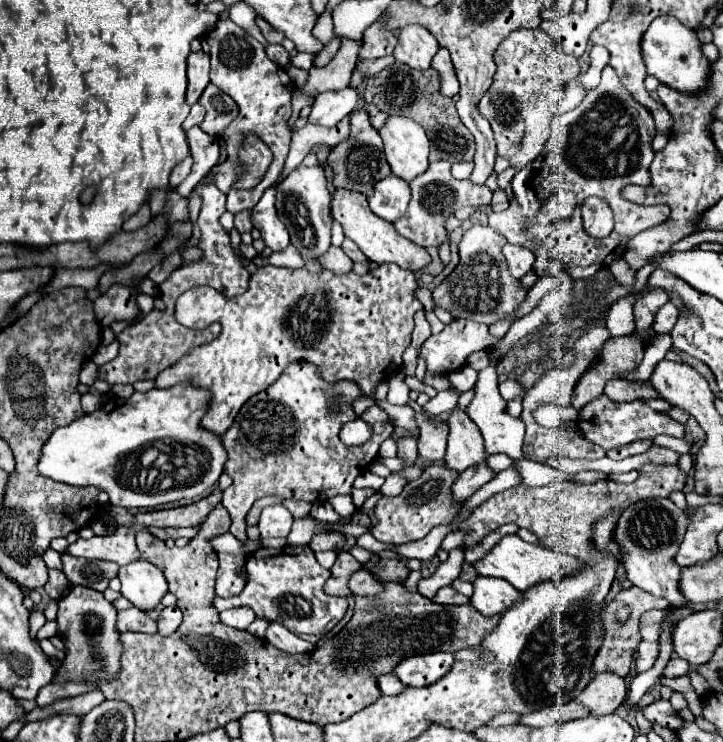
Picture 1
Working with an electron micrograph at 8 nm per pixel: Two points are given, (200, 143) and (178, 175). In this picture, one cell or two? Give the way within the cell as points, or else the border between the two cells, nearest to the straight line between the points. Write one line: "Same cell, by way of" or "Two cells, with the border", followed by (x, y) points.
Two cells, with the border (176, 189), (183, 181), (185, 181), (185, 179), (189, 176), (189, 173), (191, 172), (194, 159), (193, 156), (190, 156)

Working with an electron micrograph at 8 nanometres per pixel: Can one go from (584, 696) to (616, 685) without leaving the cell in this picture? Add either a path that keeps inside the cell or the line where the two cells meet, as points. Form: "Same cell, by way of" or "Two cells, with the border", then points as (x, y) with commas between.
Same cell, by way of (600, 692)

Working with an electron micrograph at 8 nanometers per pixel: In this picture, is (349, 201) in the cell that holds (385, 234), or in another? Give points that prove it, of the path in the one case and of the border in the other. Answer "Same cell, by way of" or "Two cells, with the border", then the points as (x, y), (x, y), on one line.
Same cell, by way of (364, 220)

